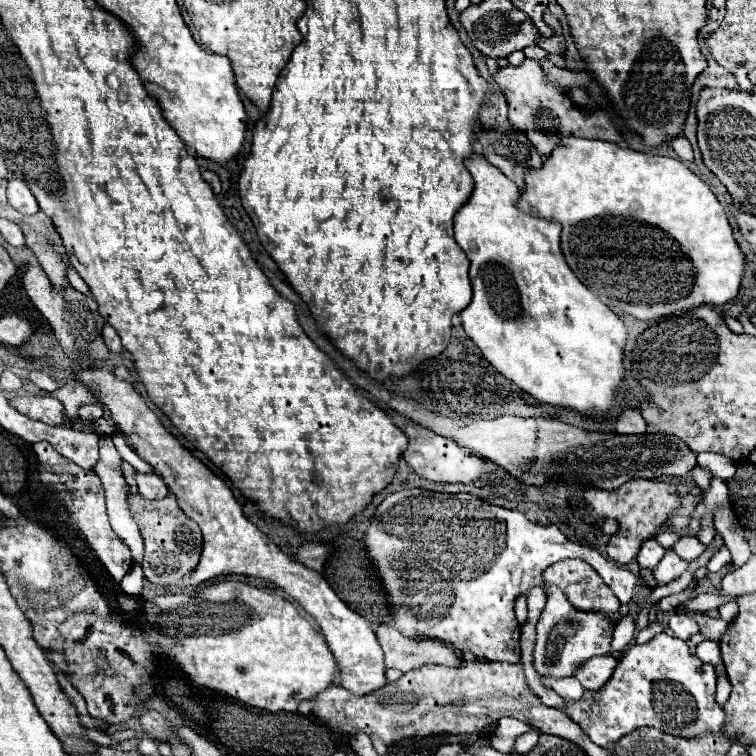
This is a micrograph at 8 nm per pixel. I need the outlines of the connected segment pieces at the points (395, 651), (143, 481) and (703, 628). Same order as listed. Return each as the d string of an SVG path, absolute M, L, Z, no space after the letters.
M372 623L372 629L376 633L378 643L384 649L386 667L406 673L410 669L422 667L424 663L438 663L448 667L460 665L460 659L454 655L454 651L444 647L440 641L406 637L398 629L382 623Z
M134 473L138 491L146 497L146 499L164 499L164 495L168 495L168 487L164 485L164 481L156 475L156 473Z
M684 611L684 613L696 617L698 619L698 625L700 625L700 633L706 635L706 637L710 637L710 639L714 639L714 641L718 641L720 635L724 635L724 631L728 627L726 621L722 621L720 617L714 619L708 613L692 613L692 611Z

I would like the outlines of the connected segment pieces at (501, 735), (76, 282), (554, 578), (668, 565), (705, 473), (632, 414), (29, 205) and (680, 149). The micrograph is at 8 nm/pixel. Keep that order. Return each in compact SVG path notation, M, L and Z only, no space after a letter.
M506 717L506 719L498 721L498 727L496 727L490 743L498 743L498 751L502 751L502 753L512 753L514 739L522 733L528 733L528 731L532 731L532 727L528 723Z
M69 266L67 268L67 278L68 278L69 284L74 289L76 289L76 291L80 293L84 293L85 295L90 294L88 286L72 266Z
M562 559L544 571L544 585L560 587L580 611L596 611L616 617L620 601L602 577L582 559Z
M668 551L664 555L664 559L656 565L654 577L658 583L670 583L670 581L678 579L686 569L688 569L688 561L680 559L674 551Z
M696 465L692 469L692 479L696 481L696 485L702 489L702 491L708 491L710 489L710 481L712 481L712 473L700 465Z
M624 409L618 413L616 432L622 435L642 434L646 432L646 422L638 409Z
M10 179L8 181L8 189L6 189L6 197L8 197L8 203L20 211L22 215L34 215L38 213L38 201L36 197L32 195L32 191L28 189L28 185L22 181L22 179Z
M684 135L672 139L672 147L676 151L676 155L682 159L682 161L694 161L694 155L692 155L692 147L688 143L688 139Z

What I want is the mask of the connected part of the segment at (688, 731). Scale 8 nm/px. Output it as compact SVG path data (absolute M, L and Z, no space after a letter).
M660 633L646 645L630 647L622 655L622 659L618 661L618 667L614 669L612 677L602 689L584 691L582 699L578 701L564 701L564 713L576 725L582 727L582 731L590 737L590 741L594 741L596 745L612 753L613 744L638 727L656 727L664 733L680 735L680 737L696 737L700 733L722 733L726 715L722 707L716 703L714 693L716 693L714 667L708 663L702 663L694 653L690 653L690 647L686 641Z

